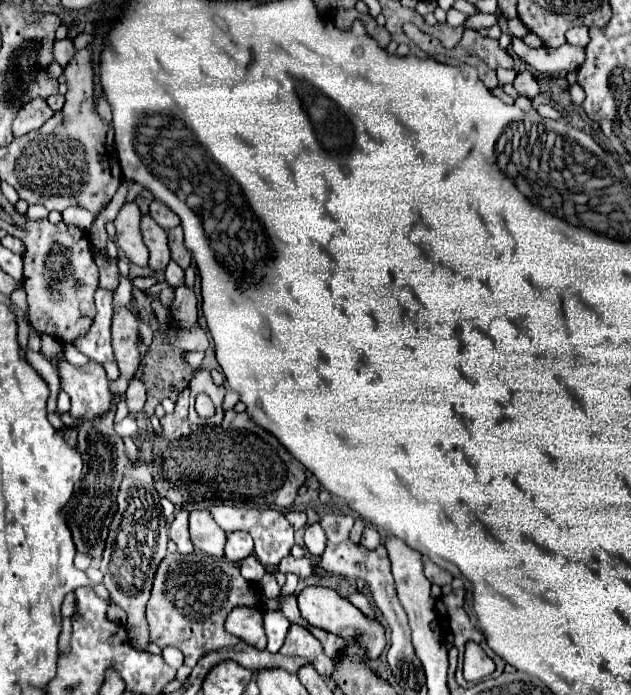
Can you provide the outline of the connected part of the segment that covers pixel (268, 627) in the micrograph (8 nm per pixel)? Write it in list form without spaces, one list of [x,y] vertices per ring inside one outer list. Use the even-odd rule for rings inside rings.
[[[280,610],[265,611],[265,632],[269,638],[269,644],[267,644],[269,652],[279,652],[285,636],[289,632],[289,626],[291,626],[291,622],[283,616]]]

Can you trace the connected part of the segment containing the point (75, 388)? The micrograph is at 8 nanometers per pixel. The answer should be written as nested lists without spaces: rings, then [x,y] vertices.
[[[57,358],[61,388],[71,398],[71,414],[91,420],[109,408],[111,392],[105,370],[97,362],[73,366],[65,358]]]

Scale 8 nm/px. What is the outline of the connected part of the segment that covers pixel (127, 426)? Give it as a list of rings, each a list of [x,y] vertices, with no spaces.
[[[127,416],[125,420],[121,420],[121,422],[117,422],[115,426],[115,432],[119,434],[119,436],[133,436],[135,432],[137,432],[137,424],[135,424],[135,418],[131,418],[131,416]]]

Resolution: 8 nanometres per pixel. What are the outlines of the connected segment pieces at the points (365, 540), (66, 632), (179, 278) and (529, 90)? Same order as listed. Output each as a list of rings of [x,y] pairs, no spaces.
[[[365,526],[365,532],[361,536],[361,546],[373,550],[381,544],[381,538],[379,538],[379,532],[373,528],[373,526]]]
[[[63,618],[62,619],[62,630],[59,635],[58,639],[58,648],[61,652],[68,652],[69,651],[69,640],[71,637],[71,619],[70,618]]]
[[[171,260],[169,266],[165,268],[165,282],[171,286],[171,288],[179,288],[183,284],[183,270]]]
[[[527,70],[517,74],[513,86],[517,88],[517,92],[519,92],[521,96],[529,96],[529,98],[533,98],[533,96],[539,94],[539,84],[537,84],[535,76],[533,76],[531,72],[527,72]]]

